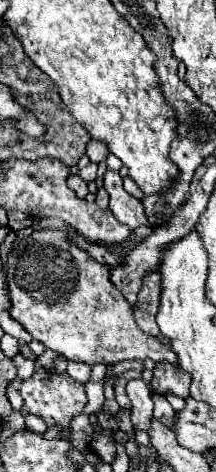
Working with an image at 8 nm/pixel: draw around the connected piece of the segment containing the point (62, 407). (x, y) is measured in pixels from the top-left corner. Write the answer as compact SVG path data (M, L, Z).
M38 371L34 373L30 379L26 379L22 383L20 395L24 397L24 409L28 413L40 415L44 417L44 421L48 423L48 427L52 427L54 423L58 423L62 429L62 439L68 435L68 423L74 415L82 413L84 405L86 405L86 393L84 393L84 385L70 379L68 375L58 375L58 373L48 373L48 371Z

